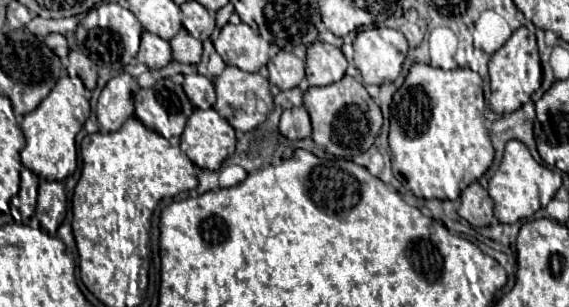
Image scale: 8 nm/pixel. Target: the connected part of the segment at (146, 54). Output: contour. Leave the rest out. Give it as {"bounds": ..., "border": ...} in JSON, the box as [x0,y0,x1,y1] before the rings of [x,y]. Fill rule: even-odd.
{"bounds":[137,31,171,69],"border":[[[143,31],[141,35],[141,47],[139,47],[139,53],[137,53],[137,61],[147,65],[149,69],[163,69],[165,65],[169,65],[171,61],[171,47],[169,47],[169,41],[149,33],[149,31]]]}

